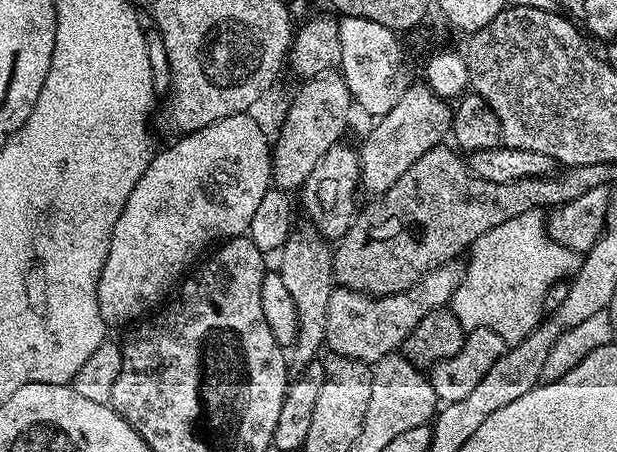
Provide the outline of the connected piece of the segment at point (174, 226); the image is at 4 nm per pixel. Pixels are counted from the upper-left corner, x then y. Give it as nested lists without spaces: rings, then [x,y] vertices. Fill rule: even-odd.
[[[247,113],[224,117],[204,129],[183,134],[171,151],[159,155],[157,152],[151,158],[140,181],[128,193],[128,201],[112,229],[108,257],[98,278],[98,304],[107,325],[130,325],[141,320],[171,294],[175,284],[195,266],[194,258],[205,247],[213,248],[219,241],[249,232],[252,213],[256,213],[264,193],[272,187],[272,143],[269,138],[266,140],[261,125],[252,116]]]

